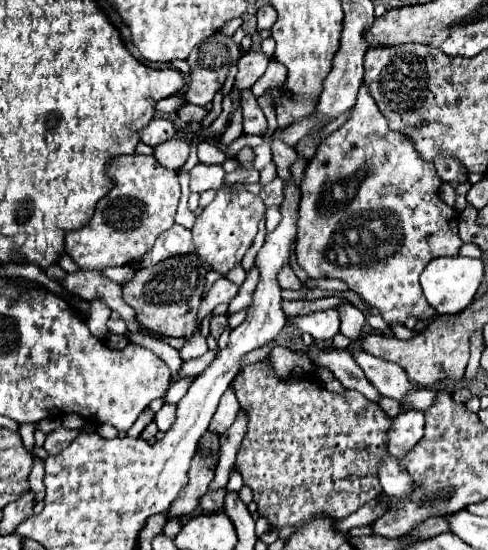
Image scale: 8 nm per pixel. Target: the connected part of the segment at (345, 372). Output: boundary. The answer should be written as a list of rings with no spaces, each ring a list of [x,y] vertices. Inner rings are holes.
[[[311,346],[311,350],[307,352],[309,358],[313,362],[317,362],[319,366],[329,368],[335,378],[345,386],[345,388],[353,388],[359,390],[363,396],[367,396],[371,402],[379,402],[383,396],[377,392],[377,388],[365,378],[363,370],[355,364],[353,356],[349,350],[319,350],[317,346]]]

